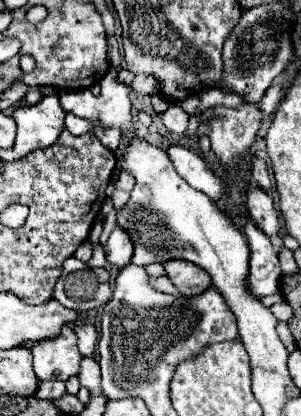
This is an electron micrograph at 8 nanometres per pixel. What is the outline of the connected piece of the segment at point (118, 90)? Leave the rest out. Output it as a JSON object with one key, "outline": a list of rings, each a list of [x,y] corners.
{"outline":[[[111,66],[109,72],[101,78],[101,96],[93,96],[89,88],[85,90],[67,90],[67,92],[61,92],[59,94],[59,100],[61,100],[61,108],[65,112],[71,112],[75,116],[81,116],[85,120],[91,120],[95,124],[101,124],[101,126],[117,126],[121,128],[121,132],[129,132],[129,128],[133,126],[131,124],[131,116],[133,116],[133,104],[131,104],[131,98],[129,98],[129,92],[135,92],[135,88],[148,88],[148,92],[156,94],[159,88],[159,82],[155,76],[151,74],[137,74],[133,78],[133,84],[123,84],[117,80],[117,70]]]}

